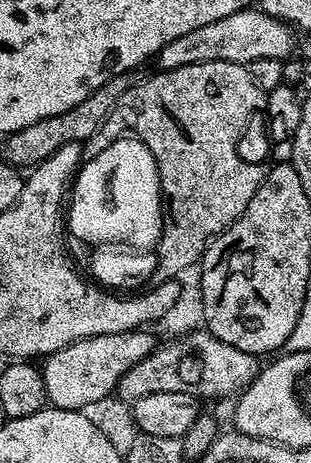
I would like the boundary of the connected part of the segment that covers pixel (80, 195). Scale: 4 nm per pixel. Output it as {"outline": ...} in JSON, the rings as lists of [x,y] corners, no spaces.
{"outline":[[[123,135],[120,139],[116,139],[116,141],[112,142],[107,149],[103,149],[103,152],[97,154],[91,159],[86,160],[79,167],[71,185],[69,200],[67,203],[67,212],[65,216],[67,220],[68,232],[71,235],[73,233],[77,238],[87,243],[93,243],[97,240],[101,242],[98,243],[101,245],[124,245],[128,248],[136,250],[152,250],[153,248],[156,248],[162,235],[162,225],[164,223],[164,204],[161,198],[161,182],[159,181],[158,166],[155,165],[154,154],[151,153],[151,151],[147,149],[145,143],[136,136],[130,135],[130,137],[128,137],[128,135]]]}

